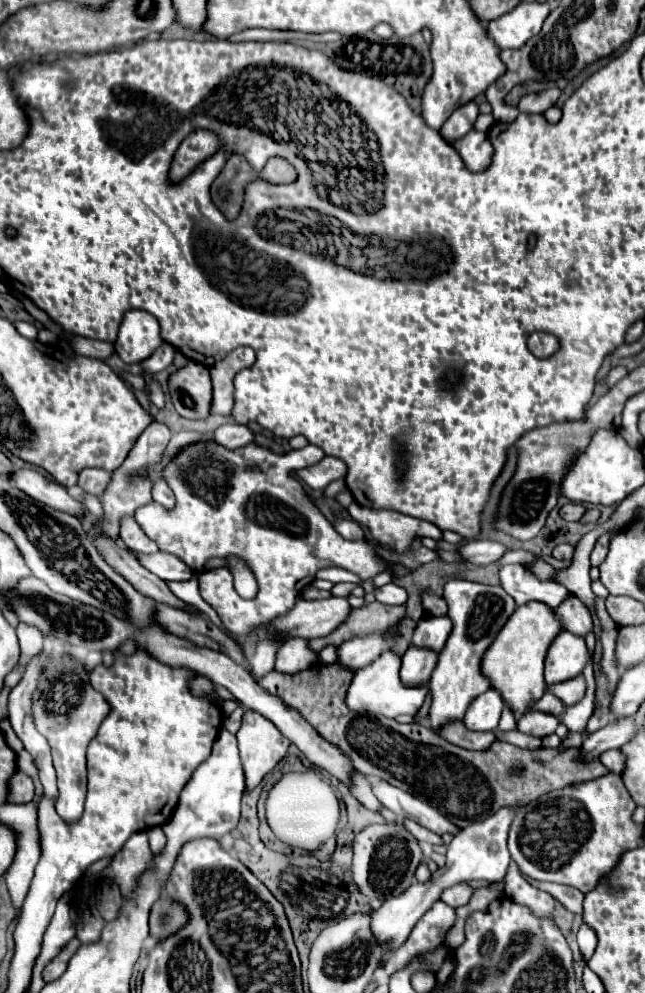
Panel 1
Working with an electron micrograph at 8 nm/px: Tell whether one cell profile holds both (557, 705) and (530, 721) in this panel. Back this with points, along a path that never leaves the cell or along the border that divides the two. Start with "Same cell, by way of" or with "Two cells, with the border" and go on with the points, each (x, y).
Two cells, with the border (528, 711), (534, 710), (539, 712), (546, 712), (547, 714), (552, 714), (560, 717)

